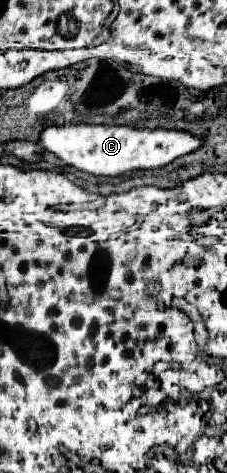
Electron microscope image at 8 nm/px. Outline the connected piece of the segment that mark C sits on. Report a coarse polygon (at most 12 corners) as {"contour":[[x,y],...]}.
{"contour":[[50,126],[40,144],[94,176],[156,170],[194,152],[184,130]]}

